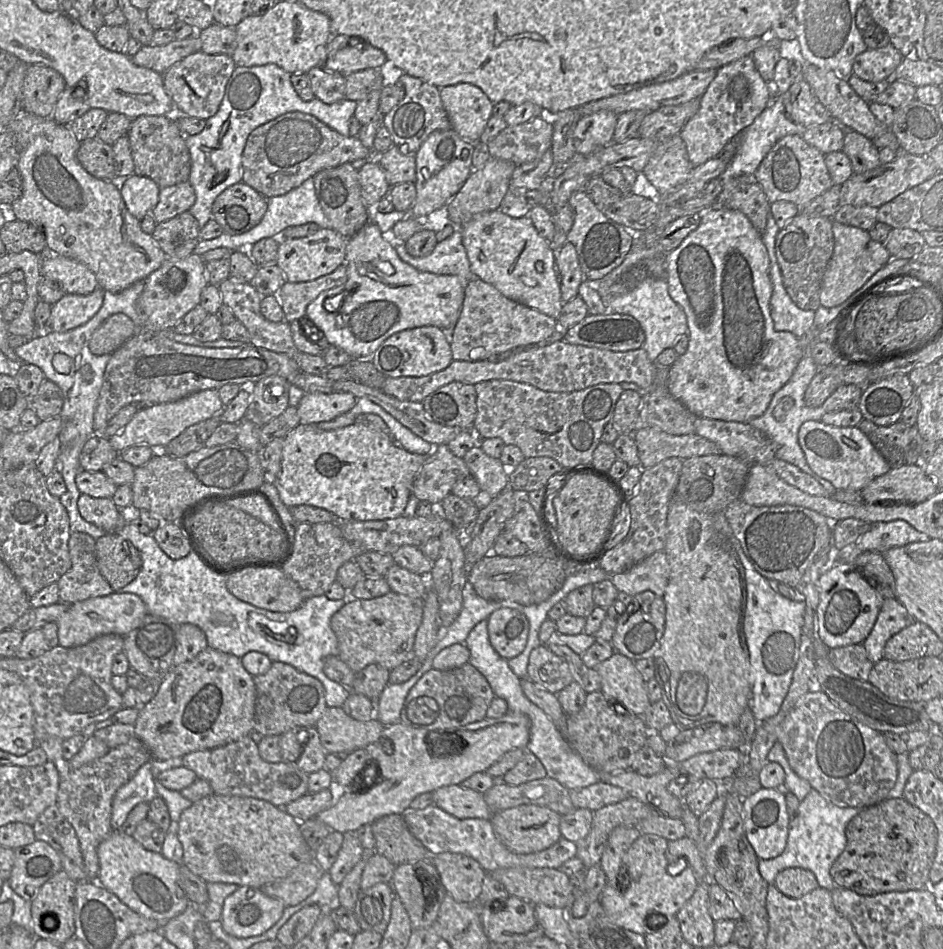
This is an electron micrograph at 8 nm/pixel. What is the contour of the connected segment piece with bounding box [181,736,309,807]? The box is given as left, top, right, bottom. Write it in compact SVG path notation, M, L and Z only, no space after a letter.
M250 736L213 749L190 752L181 759L184 767L209 782L213 794L252 797L284 807L308 793L307 773L284 761L270 763L263 760L257 744Z

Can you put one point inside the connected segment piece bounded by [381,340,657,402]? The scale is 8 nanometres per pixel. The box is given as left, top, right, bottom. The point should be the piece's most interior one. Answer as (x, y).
(559, 366)

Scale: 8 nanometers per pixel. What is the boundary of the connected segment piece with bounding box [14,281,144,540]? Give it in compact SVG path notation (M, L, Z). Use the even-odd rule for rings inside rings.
M138 281L120 292L111 292L105 290L102 306L100 307L99 311L85 324L65 332L50 331L44 333L43 335L36 335L32 339L27 341L25 344L15 348L14 350L21 363L32 364L39 367L43 371L45 378L55 383L61 389L64 396L64 403L59 416L62 420L62 429L58 435L58 439L60 442L60 453L57 458L57 469L55 470L58 470L61 473L63 480L66 484L66 492L59 498L59 501L65 507L68 513L70 534L72 532L83 532L97 540L98 538L107 533L106 531L95 526L94 524L91 524L84 520L79 513L77 504L81 493L76 486L75 479L76 475L83 470L79 462L79 457L86 442L94 435L94 412L98 396L102 387L105 368L111 358L111 354L94 355L89 349L89 341L93 332L100 326L100 324L110 315L115 313L123 313L127 315L135 323L138 329L142 329L140 325L140 316L137 310L137 300L143 291L143 288L144 281ZM59 353L67 355L72 360L73 365L69 374L59 373L53 367L52 359L54 355Z

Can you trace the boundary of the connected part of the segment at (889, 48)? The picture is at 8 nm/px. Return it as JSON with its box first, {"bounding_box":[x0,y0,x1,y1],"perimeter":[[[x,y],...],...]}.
{"bounding_box":[852,44,903,82],"perimeter":[[[891,44],[876,49],[868,48],[855,57],[852,71],[854,75],[868,82],[890,80],[903,58]]]}

